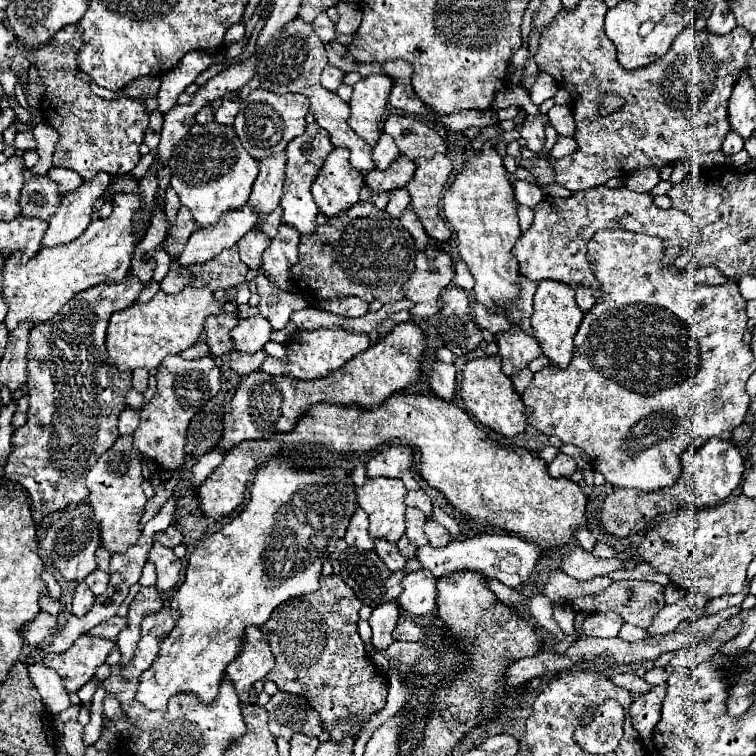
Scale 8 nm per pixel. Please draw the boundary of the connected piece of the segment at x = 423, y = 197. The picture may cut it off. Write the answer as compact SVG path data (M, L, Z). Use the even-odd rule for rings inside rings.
M446 155L422 159L416 161L416 173L412 181L406 185L412 197L412 211L422 221L426 233L438 243L446 243L452 235L446 221L440 217L440 197L450 171L452 163Z

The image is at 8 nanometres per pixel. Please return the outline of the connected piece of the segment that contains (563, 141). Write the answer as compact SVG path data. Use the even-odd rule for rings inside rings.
M558 137L558 141L556 141L556 145L552 147L552 151L550 151L550 155L554 157L554 159L562 159L562 157L566 157L566 155L570 155L570 153L574 153L578 147L576 147L578 143L572 139L572 137Z

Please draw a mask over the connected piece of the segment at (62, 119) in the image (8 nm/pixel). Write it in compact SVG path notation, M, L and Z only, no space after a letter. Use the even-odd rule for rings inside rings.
M76 25L60 29L46 47L34 51L38 75L46 85L46 97L40 107L44 121L58 131L58 143L54 151L54 167L76 171L82 179L96 177L98 171L110 175L130 173L138 159L138 145L144 141L144 133L150 121L146 103L142 97L120 95L112 101L104 101L92 93L90 85L76 77L78 73L78 49L82 47L82 35Z

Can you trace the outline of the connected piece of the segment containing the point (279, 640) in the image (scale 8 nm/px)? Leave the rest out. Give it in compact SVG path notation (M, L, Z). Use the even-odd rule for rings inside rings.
M322 575L320 589L310 595L284 601L262 625L262 633L270 641L276 667L266 675L280 691L304 697L308 705L320 713L322 727L330 731L330 741L344 737L358 739L364 723L386 705L388 675L374 669L358 635L358 611L362 601L348 589L340 575ZM354 715L356 721L348 719Z

